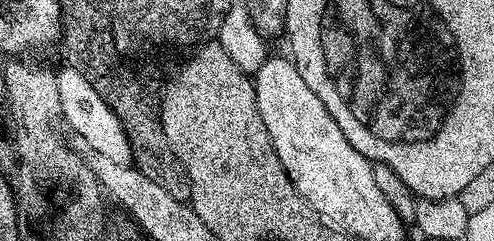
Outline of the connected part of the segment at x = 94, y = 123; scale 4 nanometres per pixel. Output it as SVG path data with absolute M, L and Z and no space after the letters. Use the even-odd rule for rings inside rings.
M62 66L56 72L58 81L58 107L63 121L70 123L71 133L74 136L82 136L92 149L99 151L105 157L113 161L129 165L132 157L130 155L130 139L125 133L120 118L112 111L108 102L102 97L101 91L90 84L89 76L78 66Z

